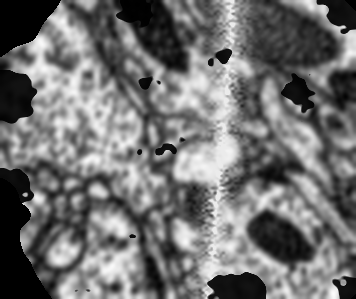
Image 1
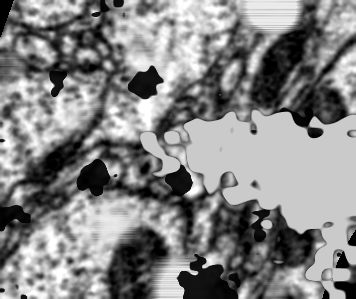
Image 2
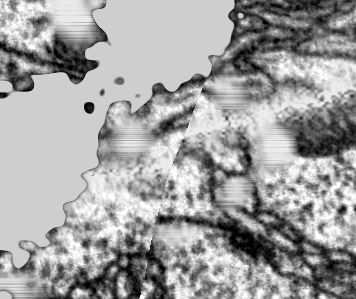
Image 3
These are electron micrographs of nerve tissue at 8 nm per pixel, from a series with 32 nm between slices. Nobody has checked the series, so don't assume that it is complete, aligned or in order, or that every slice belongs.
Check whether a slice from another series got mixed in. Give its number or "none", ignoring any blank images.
none

